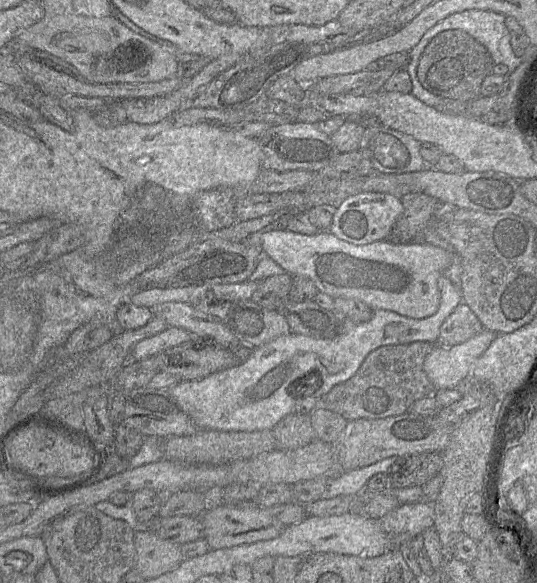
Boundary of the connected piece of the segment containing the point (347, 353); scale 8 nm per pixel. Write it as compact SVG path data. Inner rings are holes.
M443 275L438 279L438 289L439 308L426 318L413 319L390 310L377 309L373 310L371 319L365 322L343 319L341 331L333 338L314 338L291 332L254 348L244 362L204 378L181 381L166 389L169 389L183 412L200 430L271 430L294 411L297 398L315 393L315 386L309 392L302 389L307 389L309 381L321 379L320 386L323 388L315 395L322 399L335 385L351 378L366 356L378 347L415 341L436 344L442 323L462 302L461 292ZM317 374L319 377L312 377L301 388L296 385L305 377Z

